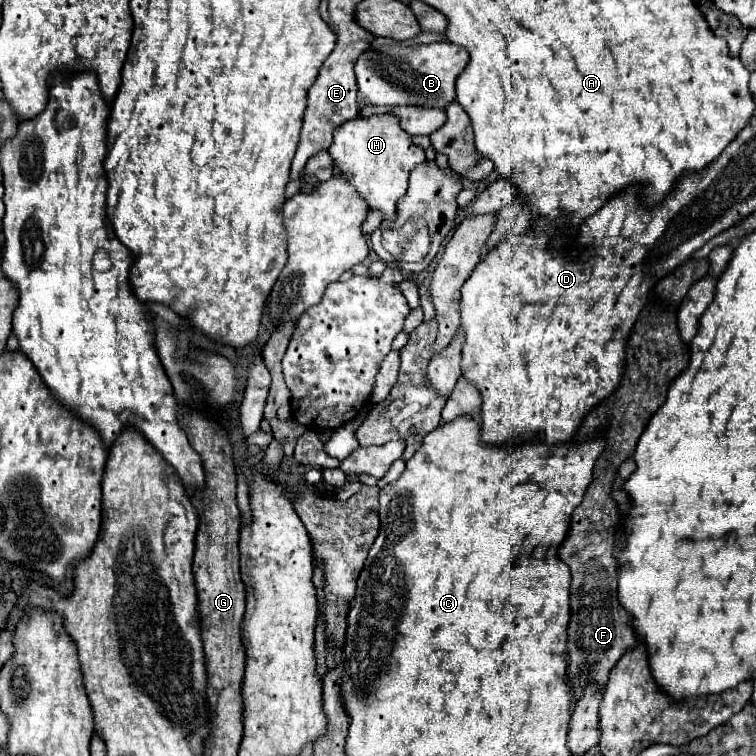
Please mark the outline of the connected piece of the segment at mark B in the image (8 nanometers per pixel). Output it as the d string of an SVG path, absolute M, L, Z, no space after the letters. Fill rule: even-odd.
M449 41L431 45L383 45L381 49L369 49L355 65L359 83L359 103L363 105L421 105L445 109L455 101L455 81L467 67L469 53Z

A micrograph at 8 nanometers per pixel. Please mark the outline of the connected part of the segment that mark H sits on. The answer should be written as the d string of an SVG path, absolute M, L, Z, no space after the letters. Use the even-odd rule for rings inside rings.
M391 113L371 117L359 115L355 117L355 121L345 121L343 125L339 125L329 155L343 173L351 175L351 185L355 185L355 189L371 209L379 209L383 213L383 219L395 217L397 199L407 191L411 169L425 161L423 149L411 145L411 137L403 133L399 121L395 121Z

